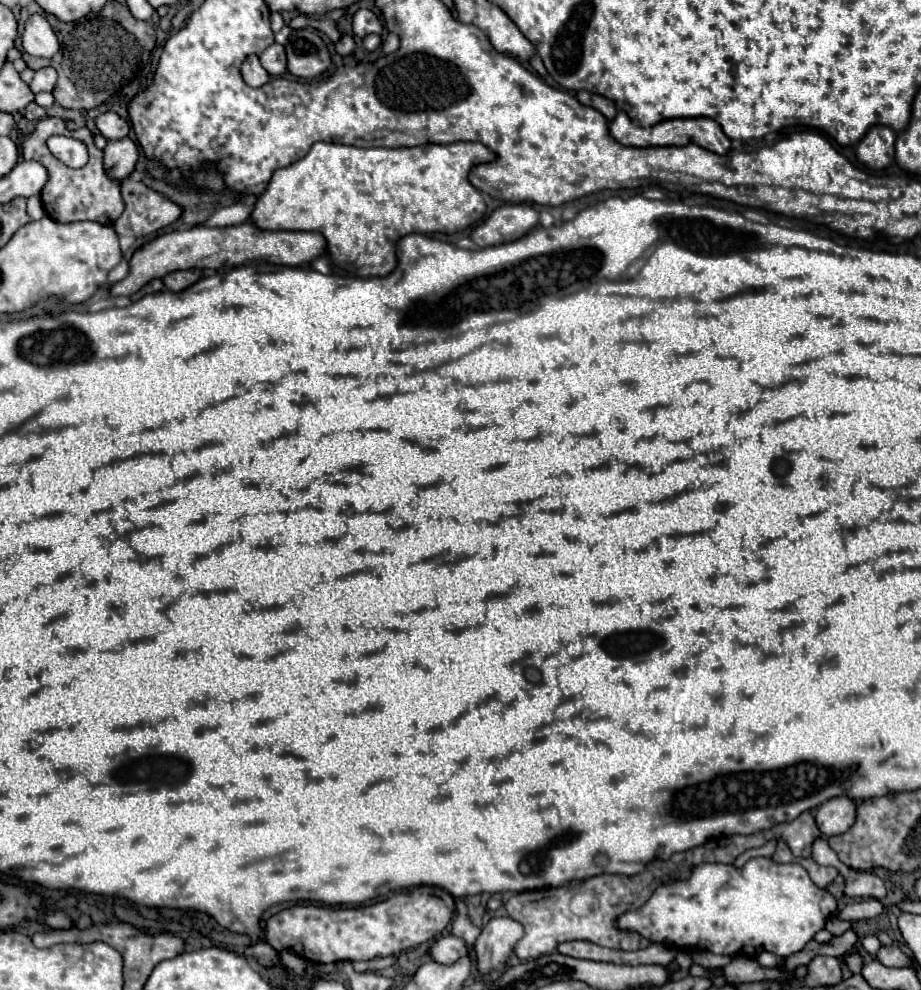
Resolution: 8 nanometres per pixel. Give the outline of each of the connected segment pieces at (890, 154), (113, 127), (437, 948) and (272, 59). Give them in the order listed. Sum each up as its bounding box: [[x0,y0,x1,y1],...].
[[858,126,896,170],[96,112,130,140],[430,934,470,964],[260,44,286,76]]

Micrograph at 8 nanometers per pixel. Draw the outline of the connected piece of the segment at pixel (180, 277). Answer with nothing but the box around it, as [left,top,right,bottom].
[162,270,202,292]

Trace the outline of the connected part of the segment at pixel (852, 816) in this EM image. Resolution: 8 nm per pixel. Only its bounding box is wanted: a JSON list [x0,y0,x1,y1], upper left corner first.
[816,796,856,838]

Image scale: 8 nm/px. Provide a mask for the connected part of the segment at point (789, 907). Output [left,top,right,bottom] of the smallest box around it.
[616,858,836,958]

